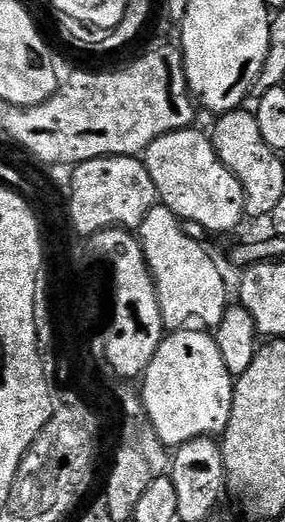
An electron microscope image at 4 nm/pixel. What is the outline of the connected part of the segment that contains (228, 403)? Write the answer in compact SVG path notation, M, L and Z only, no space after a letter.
M185 328L173 330L160 341L158 352L154 352L154 360L142 375L144 387L138 390L140 398L148 413L148 419L154 424L154 432L163 440L165 446L175 448L195 438L210 438L223 435L228 427L232 411L232 388L234 375L222 361L222 352L218 352L215 337L204 328Z

